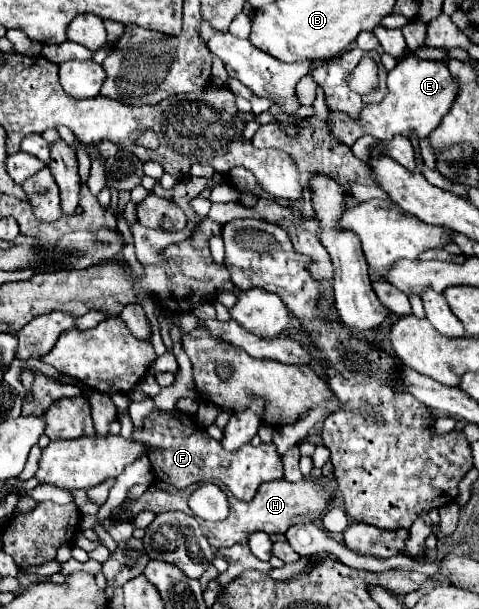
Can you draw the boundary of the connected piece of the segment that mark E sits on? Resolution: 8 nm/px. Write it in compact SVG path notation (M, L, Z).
M415 54L403 56L397 66L387 74L387 94L379 104L367 104L359 118L351 118L347 112L333 112L329 110L329 132L341 144L353 146L357 138L371 134L381 142L389 142L393 136L401 134L405 138L417 136L419 140L427 138L431 130L435 130L441 118L449 112L453 98L457 94L459 84L451 78L445 62L425 60Z

